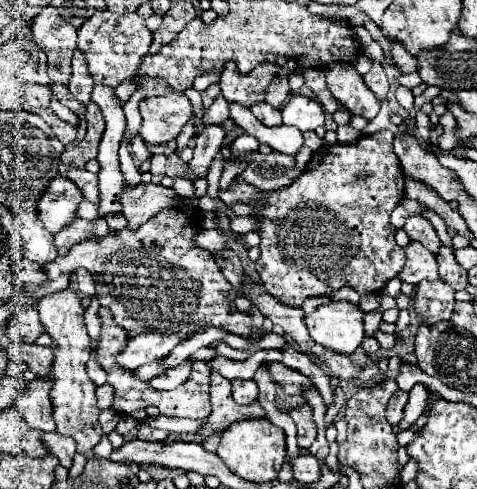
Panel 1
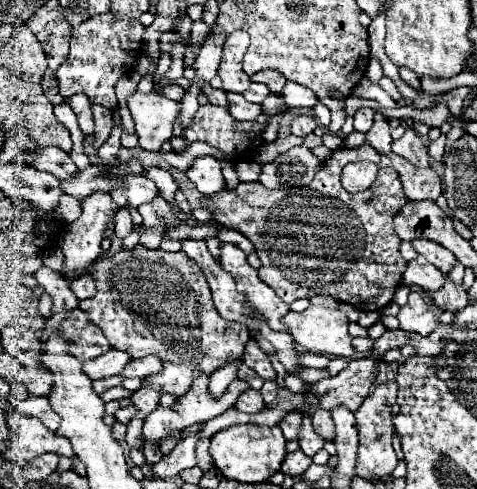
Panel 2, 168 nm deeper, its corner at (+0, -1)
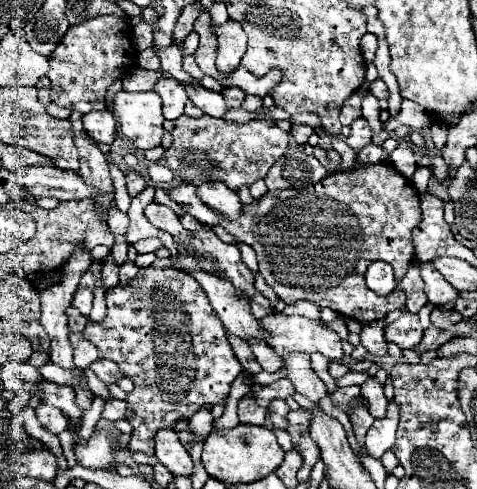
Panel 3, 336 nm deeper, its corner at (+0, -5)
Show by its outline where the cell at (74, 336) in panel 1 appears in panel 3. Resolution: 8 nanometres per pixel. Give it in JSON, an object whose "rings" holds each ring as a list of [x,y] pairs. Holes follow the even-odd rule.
{"rings":[[[96,430],[86,444],[76,444],[76,460],[84,468],[106,470],[112,466],[114,458],[114,436],[106,430]]]}

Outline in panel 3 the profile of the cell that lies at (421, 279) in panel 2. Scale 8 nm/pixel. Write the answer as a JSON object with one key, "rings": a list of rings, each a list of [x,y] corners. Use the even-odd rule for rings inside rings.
{"rings":[[[422,264],[420,266],[424,284],[426,284],[426,296],[428,302],[434,306],[448,306],[452,302],[458,300],[458,292],[454,288],[450,288],[450,284],[446,284],[446,280],[442,278],[442,274],[432,266],[432,264]]]}

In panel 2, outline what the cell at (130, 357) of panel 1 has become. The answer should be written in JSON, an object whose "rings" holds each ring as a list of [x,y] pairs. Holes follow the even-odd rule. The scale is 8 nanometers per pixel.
{"rings":[[[112,348],[110,352],[90,360],[90,362],[84,362],[82,368],[84,372],[96,380],[96,378],[106,378],[106,376],[114,376],[114,374],[120,374],[124,370],[124,366],[130,362],[130,354],[124,352],[124,350],[116,350]]]}

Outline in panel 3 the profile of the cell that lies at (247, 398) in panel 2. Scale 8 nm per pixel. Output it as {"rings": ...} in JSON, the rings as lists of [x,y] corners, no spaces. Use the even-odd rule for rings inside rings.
{"rings":[[[244,396],[240,402],[238,402],[238,418],[242,424],[256,424],[256,426],[264,426],[266,424],[266,414],[268,410],[258,406],[254,402],[254,398],[250,396]]]}

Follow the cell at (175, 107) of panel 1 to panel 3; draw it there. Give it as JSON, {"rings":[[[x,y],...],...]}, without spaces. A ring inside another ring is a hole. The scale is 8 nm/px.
{"rings":[[[118,92],[112,98],[112,112],[118,114],[120,132],[136,148],[148,150],[160,146],[164,134],[162,100],[158,92]]]}

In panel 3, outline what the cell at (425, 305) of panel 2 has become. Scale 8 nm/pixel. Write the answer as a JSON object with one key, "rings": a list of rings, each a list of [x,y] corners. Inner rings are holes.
{"rings":[[[402,312],[400,318],[396,318],[394,322],[384,326],[386,342],[398,344],[402,350],[418,346],[422,340],[422,334],[424,334],[424,330],[418,322],[418,316],[410,314],[410,312]]]}

